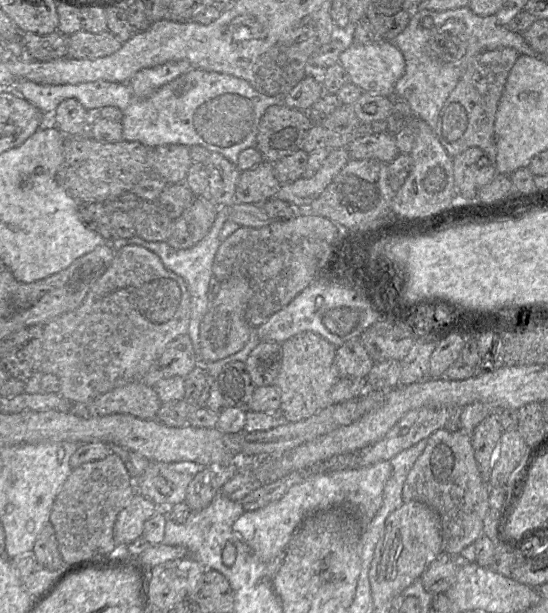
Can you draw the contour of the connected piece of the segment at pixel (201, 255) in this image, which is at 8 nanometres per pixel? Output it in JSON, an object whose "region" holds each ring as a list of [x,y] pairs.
{"region":[[[220,207],[218,209],[216,219],[206,236],[196,245],[188,249],[175,249],[167,244],[166,241],[146,241],[138,237],[137,235],[131,238],[117,237],[114,238],[112,241],[107,241],[107,244],[109,244],[114,249],[114,251],[117,251],[127,245],[139,245],[154,252],[160,257],[162,263],[168,270],[174,272],[184,280],[187,285],[191,302],[191,318],[187,335],[191,339],[194,352],[196,353],[198,358],[200,357],[200,323],[209,307],[210,280],[213,275],[212,266],[217,250],[221,244],[219,234],[221,232],[221,229],[223,228],[223,225],[229,218],[228,213],[229,207]]]}

